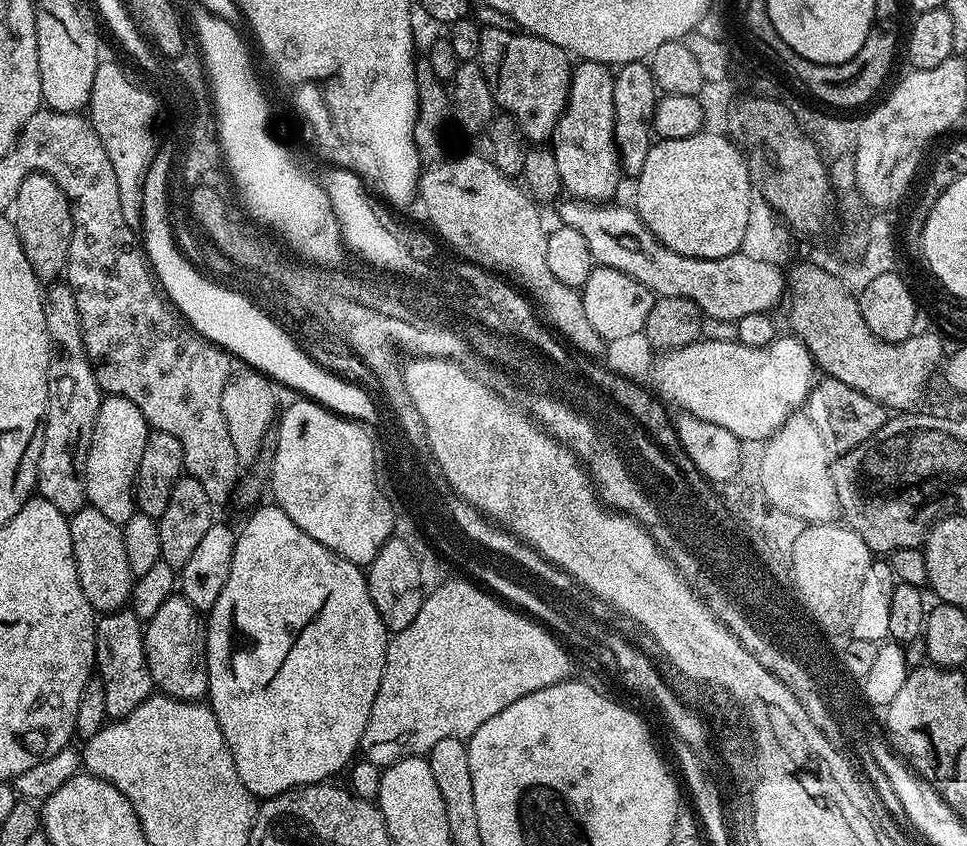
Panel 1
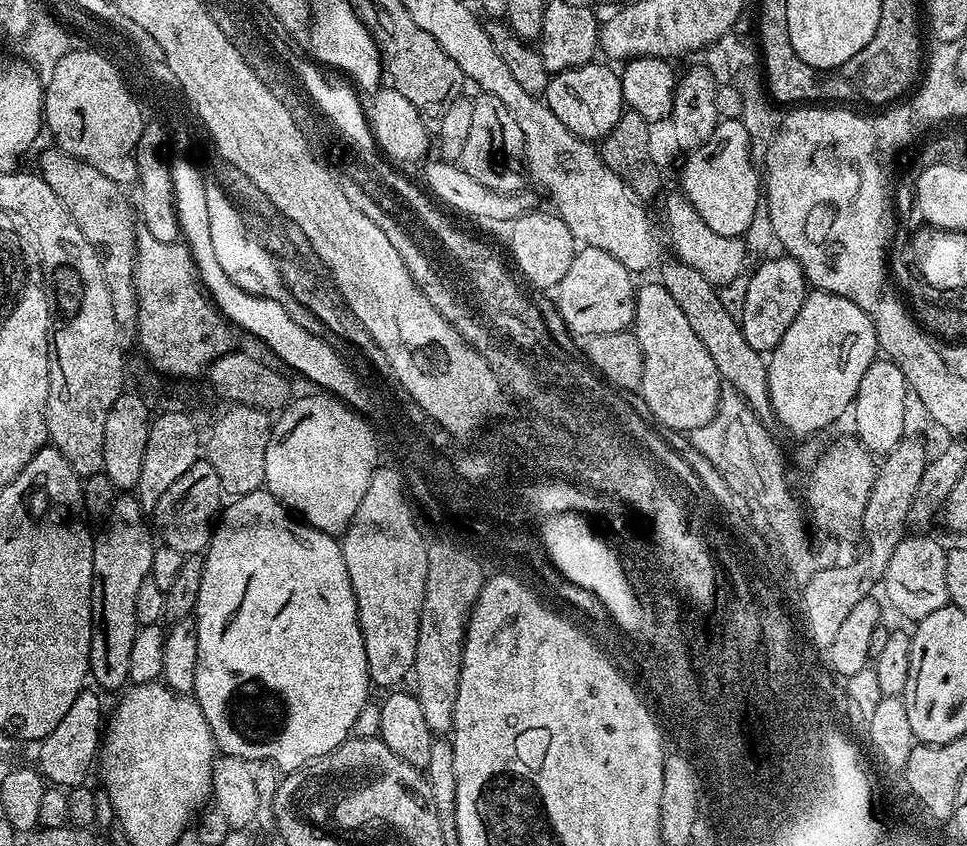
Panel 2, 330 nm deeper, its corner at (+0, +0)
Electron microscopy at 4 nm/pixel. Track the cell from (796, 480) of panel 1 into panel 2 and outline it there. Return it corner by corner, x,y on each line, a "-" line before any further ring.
908,534
898,542
894,554
890,554
890,566
882,581
882,590
888,595
887,603
905,615
908,622
925,620
934,610
949,607
948,590
946,588
945,545
931,540
928,534

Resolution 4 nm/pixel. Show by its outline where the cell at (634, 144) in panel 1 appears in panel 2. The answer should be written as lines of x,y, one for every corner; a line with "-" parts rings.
593,62
557,72
548,81
548,89
542,97
544,103
554,110
558,122
566,126
578,138
589,142
603,141
614,130
614,122
626,110
619,71
607,63

